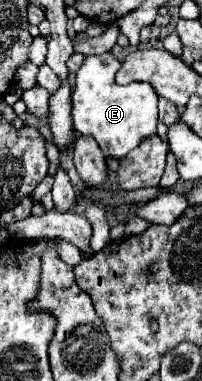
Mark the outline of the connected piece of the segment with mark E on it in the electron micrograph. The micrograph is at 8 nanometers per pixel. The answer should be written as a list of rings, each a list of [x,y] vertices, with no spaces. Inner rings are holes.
[[[106,52],[102,56],[88,56],[76,74],[72,94],[72,118],[74,130],[80,136],[92,136],[104,156],[122,160],[130,150],[140,146],[142,140],[156,134],[158,126],[158,94],[146,82],[132,82],[118,86],[114,72],[118,72],[120,60]]]

